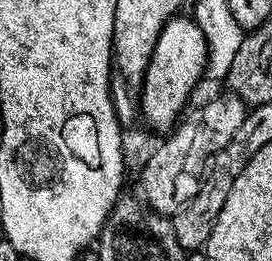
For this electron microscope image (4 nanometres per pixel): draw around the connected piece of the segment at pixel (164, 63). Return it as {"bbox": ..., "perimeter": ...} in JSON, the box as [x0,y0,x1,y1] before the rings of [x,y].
{"bbox":[140,16,208,132],"perimeter":[[[173,16],[164,24],[163,30],[156,40],[155,50],[152,52],[146,75],[142,78],[140,92],[141,117],[146,117],[146,122],[154,130],[166,132],[181,119],[187,109],[186,101],[194,90],[194,85],[201,80],[202,74],[208,70],[208,55],[204,32],[194,22],[193,17]]]}

